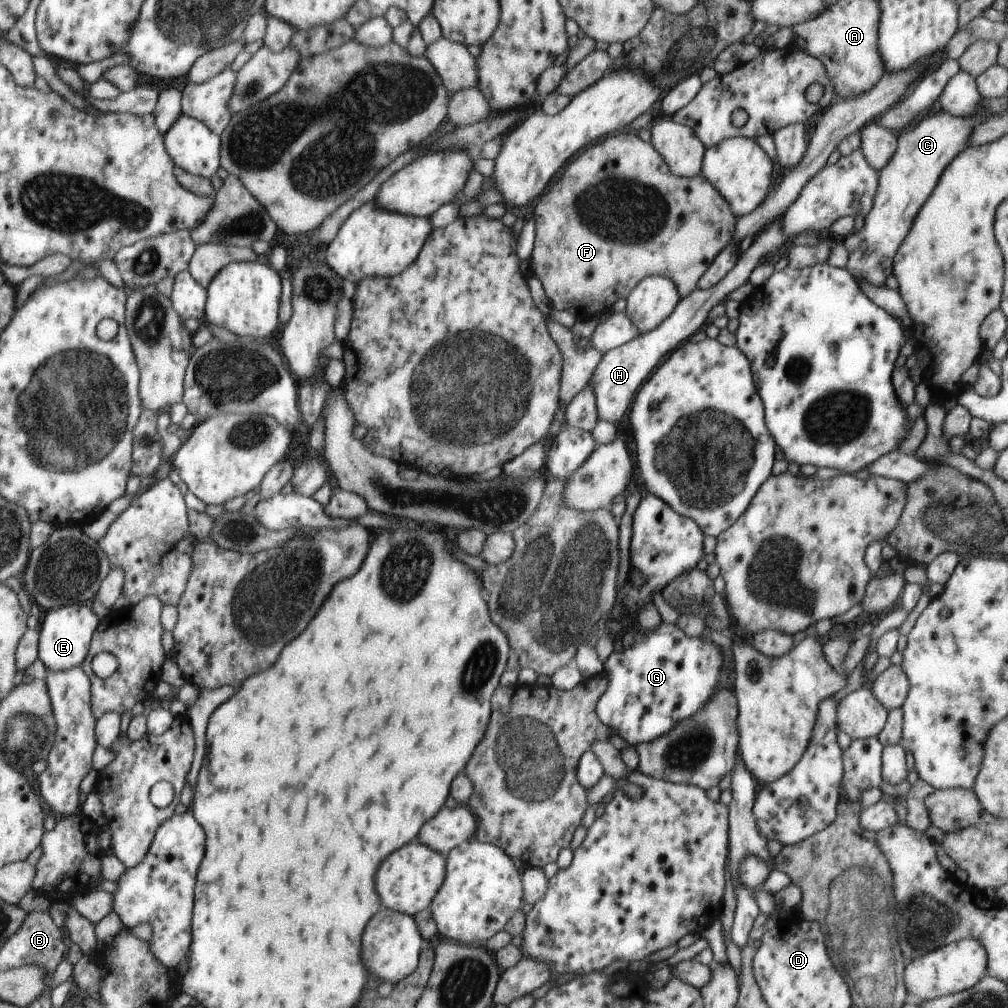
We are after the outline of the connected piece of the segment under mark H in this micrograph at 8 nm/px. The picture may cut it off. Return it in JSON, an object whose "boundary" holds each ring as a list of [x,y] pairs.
{"boundary":[[[780,216],[772,224],[768,224],[764,230],[758,232],[749,248],[741,254],[732,270],[718,284],[715,284],[712,288],[694,289],[690,296],[679,300],[670,316],[667,316],[666,320],[663,320],[654,330],[642,333],[638,338],[604,353],[602,360],[598,363],[594,374],[592,374],[592,378],[588,380],[588,386],[592,386],[592,394],[594,394],[599,420],[612,422],[614,425],[619,424],[620,418],[632,406],[634,396],[644,384],[644,380],[650,378],[650,374],[654,372],[654,369],[673,350],[676,350],[686,338],[691,339],[695,333],[698,333],[698,330],[702,328],[702,324],[708,320],[708,315],[714,306],[725,302],[730,293],[749,281],[750,274],[760,264],[763,257],[772,251],[778,252],[782,248],[788,240],[788,236],[784,236],[782,228],[784,226],[782,226],[782,216]]]}

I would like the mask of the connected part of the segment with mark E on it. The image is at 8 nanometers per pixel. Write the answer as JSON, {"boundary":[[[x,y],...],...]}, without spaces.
{"boundary":[[[84,604],[68,605],[48,611],[42,624],[38,625],[40,629],[38,658],[47,670],[56,672],[81,666],[89,656],[90,640],[93,640],[96,634],[96,626],[98,626],[96,614]]]}

